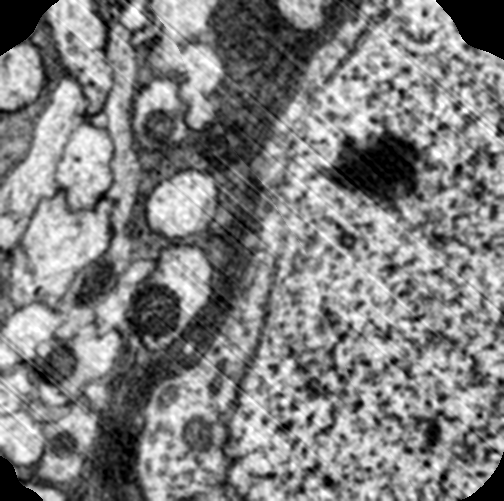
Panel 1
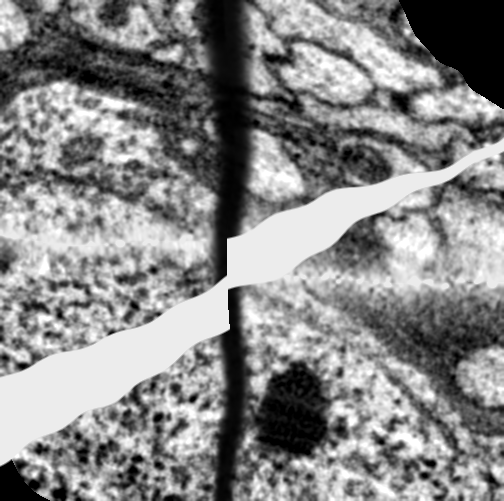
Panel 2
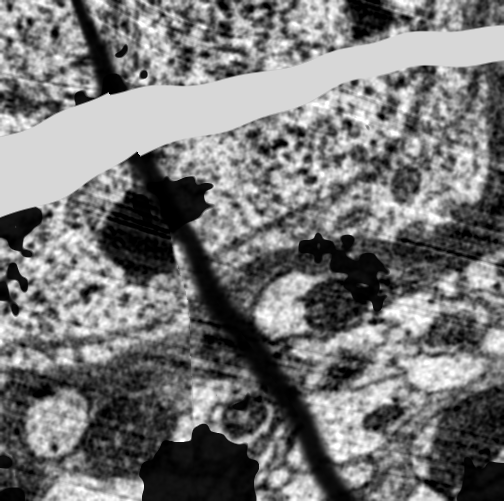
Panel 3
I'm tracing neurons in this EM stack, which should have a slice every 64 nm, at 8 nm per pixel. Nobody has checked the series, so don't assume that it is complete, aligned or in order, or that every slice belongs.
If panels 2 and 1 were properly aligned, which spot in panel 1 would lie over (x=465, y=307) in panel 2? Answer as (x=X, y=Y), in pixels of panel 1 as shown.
(x=251, y=24)

